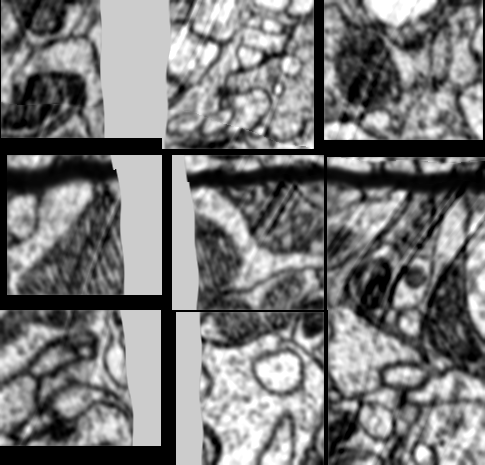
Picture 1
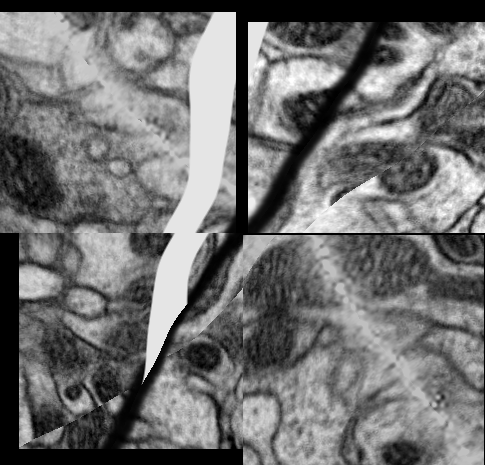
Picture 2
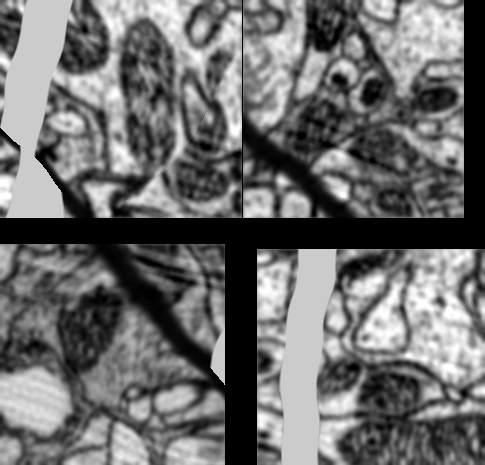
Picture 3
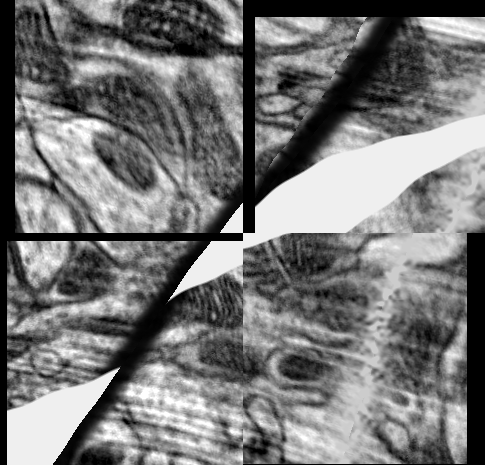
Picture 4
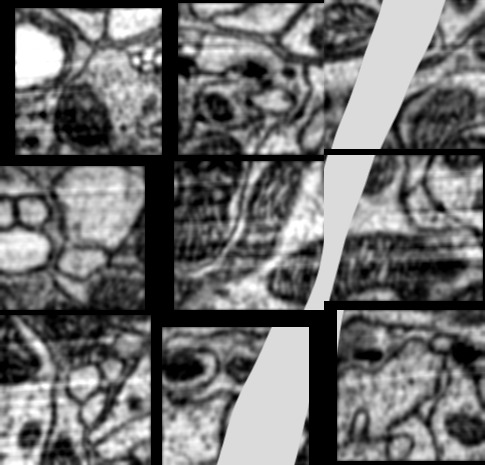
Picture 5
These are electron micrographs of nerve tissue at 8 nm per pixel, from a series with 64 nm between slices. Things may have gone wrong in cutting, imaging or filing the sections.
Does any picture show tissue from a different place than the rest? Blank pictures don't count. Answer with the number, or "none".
none

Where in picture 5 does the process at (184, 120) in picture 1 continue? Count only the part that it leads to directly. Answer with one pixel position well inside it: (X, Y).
(271, 99)

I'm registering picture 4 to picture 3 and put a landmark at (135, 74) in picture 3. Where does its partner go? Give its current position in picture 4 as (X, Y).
(221, 149)

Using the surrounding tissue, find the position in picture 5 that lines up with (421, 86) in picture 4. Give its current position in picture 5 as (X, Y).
(65, 129)

